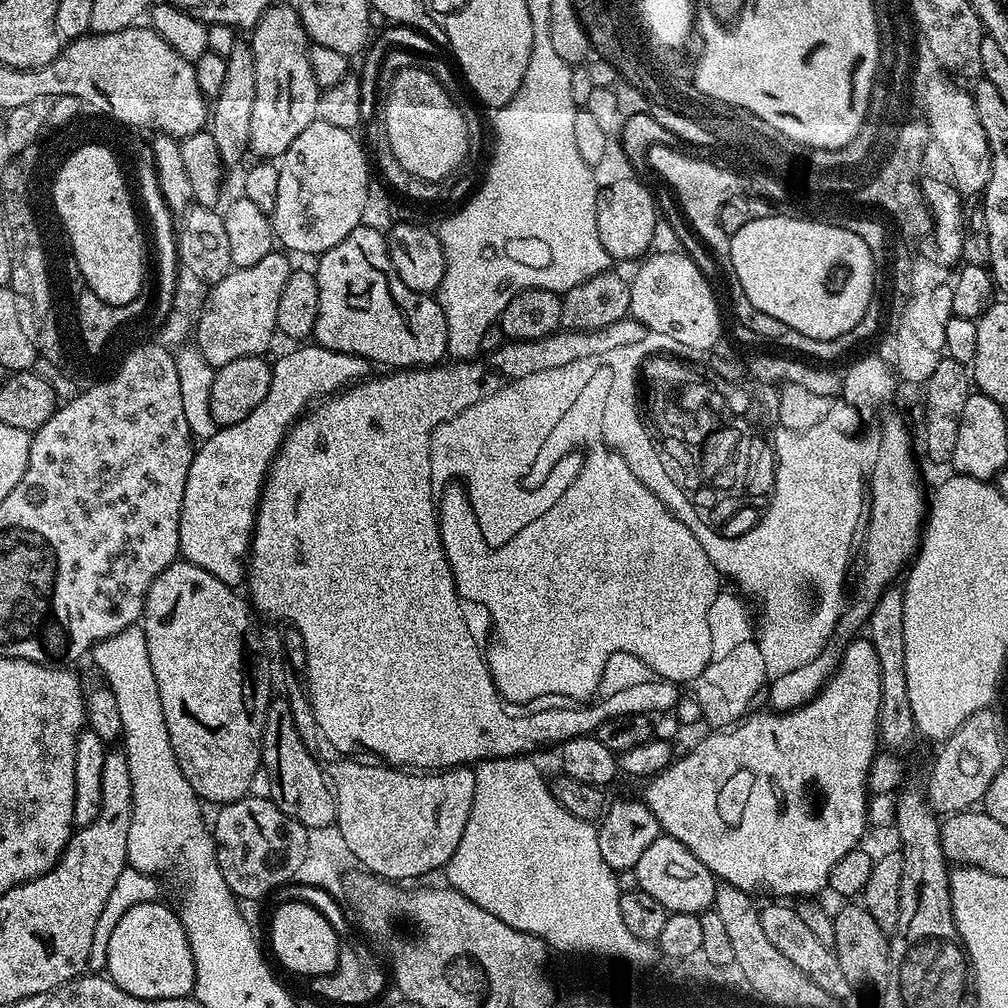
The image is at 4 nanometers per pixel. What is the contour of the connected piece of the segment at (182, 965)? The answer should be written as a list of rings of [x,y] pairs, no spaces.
[[[164,902],[139,904],[126,910],[126,914],[118,918],[114,934],[110,934],[106,972],[118,987],[126,990],[126,994],[134,994],[138,998],[178,998],[189,995],[196,986],[196,967],[188,945],[188,935],[184,932],[179,915],[173,909],[171,912]]]

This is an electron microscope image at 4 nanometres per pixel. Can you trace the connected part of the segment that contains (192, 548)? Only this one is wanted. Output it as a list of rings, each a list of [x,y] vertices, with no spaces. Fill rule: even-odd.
[[[304,342],[293,348],[296,348],[293,352],[274,360],[270,390],[266,390],[266,398],[258,402],[256,409],[246,414],[242,422],[217,427],[216,433],[192,453],[178,526],[180,556],[202,566],[206,574],[214,574],[218,582],[233,586],[245,583],[246,561],[252,547],[260,489],[288,429],[313,402],[327,398],[369,375],[369,361],[360,356],[326,350],[315,342]]]

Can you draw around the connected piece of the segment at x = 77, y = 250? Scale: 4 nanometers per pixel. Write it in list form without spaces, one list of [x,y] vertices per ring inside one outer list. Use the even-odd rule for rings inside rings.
[[[93,142],[82,147],[85,148],[76,148],[64,157],[52,182],[52,200],[65,223],[72,253],[90,290],[102,302],[123,306],[145,291],[144,236],[116,152]]]

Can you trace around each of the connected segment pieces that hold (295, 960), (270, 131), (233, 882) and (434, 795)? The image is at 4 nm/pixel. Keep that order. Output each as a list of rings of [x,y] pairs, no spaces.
[[[288,900],[277,906],[276,913],[272,916],[272,952],[286,971],[297,972],[305,978],[330,974],[338,962],[341,947],[342,941],[336,937],[335,926],[314,905],[307,904],[304,900]]]
[[[273,2],[255,28],[251,29],[250,36],[256,93],[248,146],[253,157],[279,158],[284,155],[290,142],[294,142],[294,138],[298,138],[298,134],[302,134],[302,130],[318,118],[316,111],[322,90],[316,85],[310,66],[308,35],[291,3]]]
[[[249,794],[241,800],[219,805],[214,824],[214,839],[216,841],[216,857],[218,866],[226,878],[226,886],[241,901],[256,900],[267,892],[275,890],[279,884],[284,884],[295,877],[302,858],[306,855],[307,836],[309,829],[303,828],[294,818],[287,816],[267,795],[255,796]]]
[[[340,758],[340,761],[333,766],[332,772],[330,768],[330,787],[336,798],[335,825],[342,832],[343,837],[346,838],[346,843],[350,846],[357,865],[361,869],[371,872],[373,876],[380,877],[381,880],[391,880],[393,882],[412,882],[415,881],[412,880],[415,876],[424,876],[427,872],[434,871],[435,868],[443,869],[454,854],[454,850],[458,850],[458,842],[462,842],[462,830],[466,830],[466,822],[470,818],[470,806],[474,802],[475,771],[471,767],[461,766],[436,770],[431,774],[413,774],[411,771],[401,770],[396,766],[385,766],[380,762],[372,763],[376,764],[360,765],[356,758]]]

